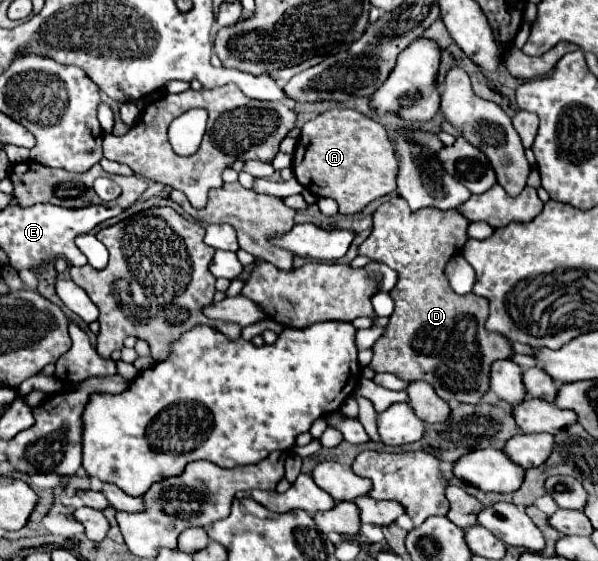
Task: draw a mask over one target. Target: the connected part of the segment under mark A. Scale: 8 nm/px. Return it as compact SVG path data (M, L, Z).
M333 108L309 120L293 154L293 174L315 196L333 198L341 214L361 212L375 198L395 190L397 158L385 128L357 110Z

